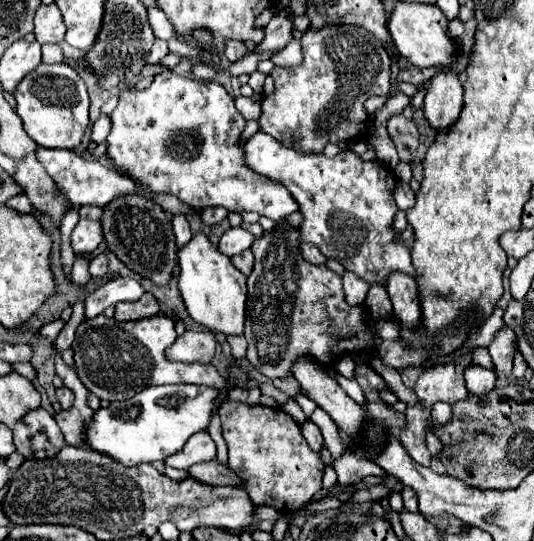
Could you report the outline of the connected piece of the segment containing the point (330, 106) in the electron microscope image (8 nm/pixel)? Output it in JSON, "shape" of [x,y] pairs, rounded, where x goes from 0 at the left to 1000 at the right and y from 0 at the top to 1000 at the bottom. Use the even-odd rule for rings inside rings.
{"shape":[[[624,44],[601,55],[579,52],[564,70],[567,89],[567,118],[552,126],[515,122],[507,129],[507,144],[515,152],[515,170],[493,181],[493,211],[485,218],[489,240],[504,251],[519,255],[530,270],[549,277],[582,277],[601,281],[609,266],[635,266],[669,255],[680,248],[691,229],[691,214],[680,203],[680,189],[695,177],[725,177],[732,170],[732,111],[725,92],[717,92],[713,74],[706,74],[695,59],[676,48]]]}

